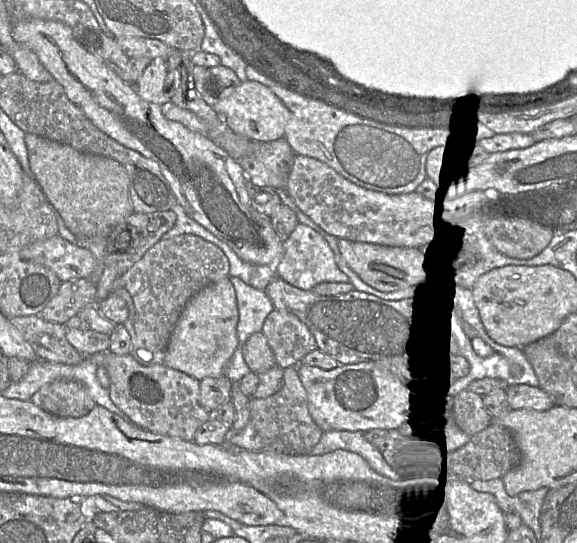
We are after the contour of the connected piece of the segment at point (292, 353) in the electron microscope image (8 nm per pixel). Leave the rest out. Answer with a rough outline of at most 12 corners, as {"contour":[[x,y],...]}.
{"contour":[[283,310],[262,332],[282,369],[317,349],[307,325]]}

